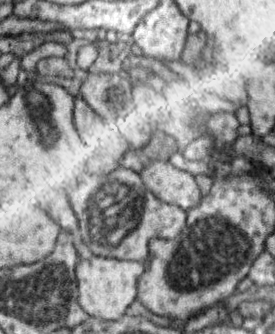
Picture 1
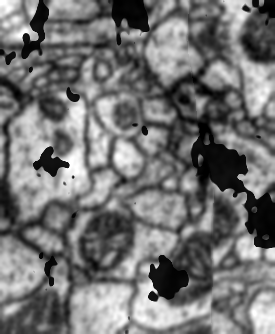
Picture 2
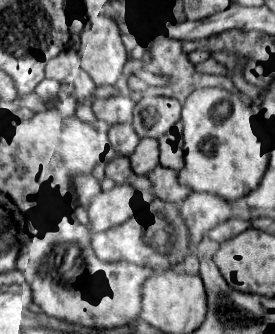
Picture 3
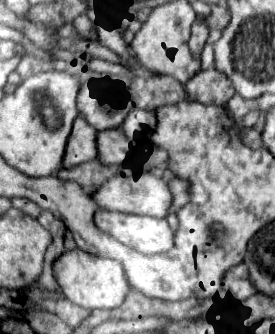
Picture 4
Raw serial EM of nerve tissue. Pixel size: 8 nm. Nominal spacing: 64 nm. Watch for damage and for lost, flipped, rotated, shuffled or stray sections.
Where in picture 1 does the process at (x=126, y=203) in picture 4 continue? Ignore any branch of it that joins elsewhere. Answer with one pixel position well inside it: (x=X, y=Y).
(x=177, y=187)

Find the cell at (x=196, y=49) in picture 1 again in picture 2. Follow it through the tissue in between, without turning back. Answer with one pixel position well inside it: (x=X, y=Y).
(x=208, y=12)

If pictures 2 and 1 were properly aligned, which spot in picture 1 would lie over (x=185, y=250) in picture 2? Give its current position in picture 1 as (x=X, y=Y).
(x=191, y=231)

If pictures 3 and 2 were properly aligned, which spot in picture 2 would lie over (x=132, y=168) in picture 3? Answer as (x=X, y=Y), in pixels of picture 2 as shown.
(x=138, y=172)

